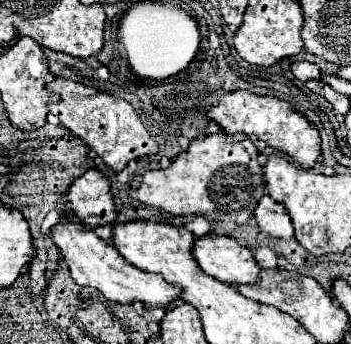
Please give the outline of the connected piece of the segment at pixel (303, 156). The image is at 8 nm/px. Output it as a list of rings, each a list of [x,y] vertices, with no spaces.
[[[244,90],[228,92],[222,96],[220,104],[208,112],[208,118],[214,120],[228,136],[254,134],[258,140],[264,140],[268,146],[294,158],[302,168],[312,168],[318,162],[318,156],[322,154],[320,150],[322,140],[318,128],[312,122],[308,122],[302,114],[294,112],[288,102],[272,96],[256,96]]]

